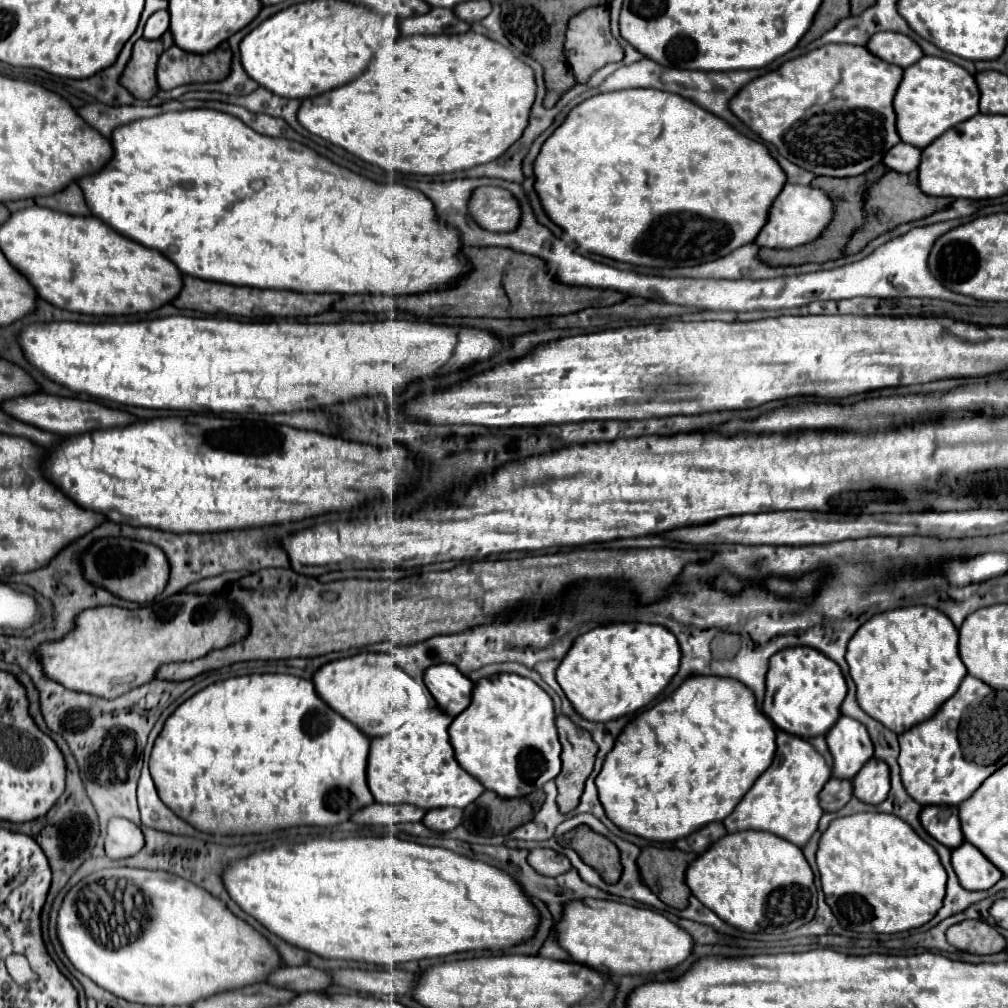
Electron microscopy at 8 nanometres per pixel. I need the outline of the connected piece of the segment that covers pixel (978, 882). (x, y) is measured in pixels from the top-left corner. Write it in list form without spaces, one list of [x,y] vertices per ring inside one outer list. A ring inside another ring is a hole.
[[[964,841],[952,851],[952,867],[960,879],[960,885],[968,891],[984,891],[994,887],[1002,871],[996,869],[974,845]]]

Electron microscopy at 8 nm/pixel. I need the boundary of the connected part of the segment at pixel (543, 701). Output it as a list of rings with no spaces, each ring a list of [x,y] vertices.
[[[514,673],[480,679],[472,703],[454,717],[450,743],[464,771],[500,797],[524,797],[560,773],[560,741],[552,699],[532,681]]]

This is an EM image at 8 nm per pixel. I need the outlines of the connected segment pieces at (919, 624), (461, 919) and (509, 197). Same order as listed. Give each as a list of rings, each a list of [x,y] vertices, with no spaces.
[[[926,605],[884,611],[868,619],[850,639],[846,661],[856,683],[860,707],[896,735],[930,719],[942,707],[942,703],[956,693],[966,677],[966,667],[958,655],[958,629],[942,611]]]
[[[394,835],[280,845],[228,865],[224,885],[248,915],[290,945],[326,959],[364,961],[384,968],[462,951],[501,952],[532,939],[540,925],[538,907],[504,869],[450,849],[420,845]]]
[[[478,187],[470,201],[474,221],[488,231],[514,231],[520,225],[520,205],[516,197],[502,187]]]

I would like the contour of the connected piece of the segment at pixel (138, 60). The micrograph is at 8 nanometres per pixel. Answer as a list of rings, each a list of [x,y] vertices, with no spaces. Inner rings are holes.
[[[138,39],[132,49],[132,57],[120,77],[120,83],[136,97],[148,101],[158,91],[156,83],[156,63],[164,53],[164,45],[160,39],[148,41]]]

